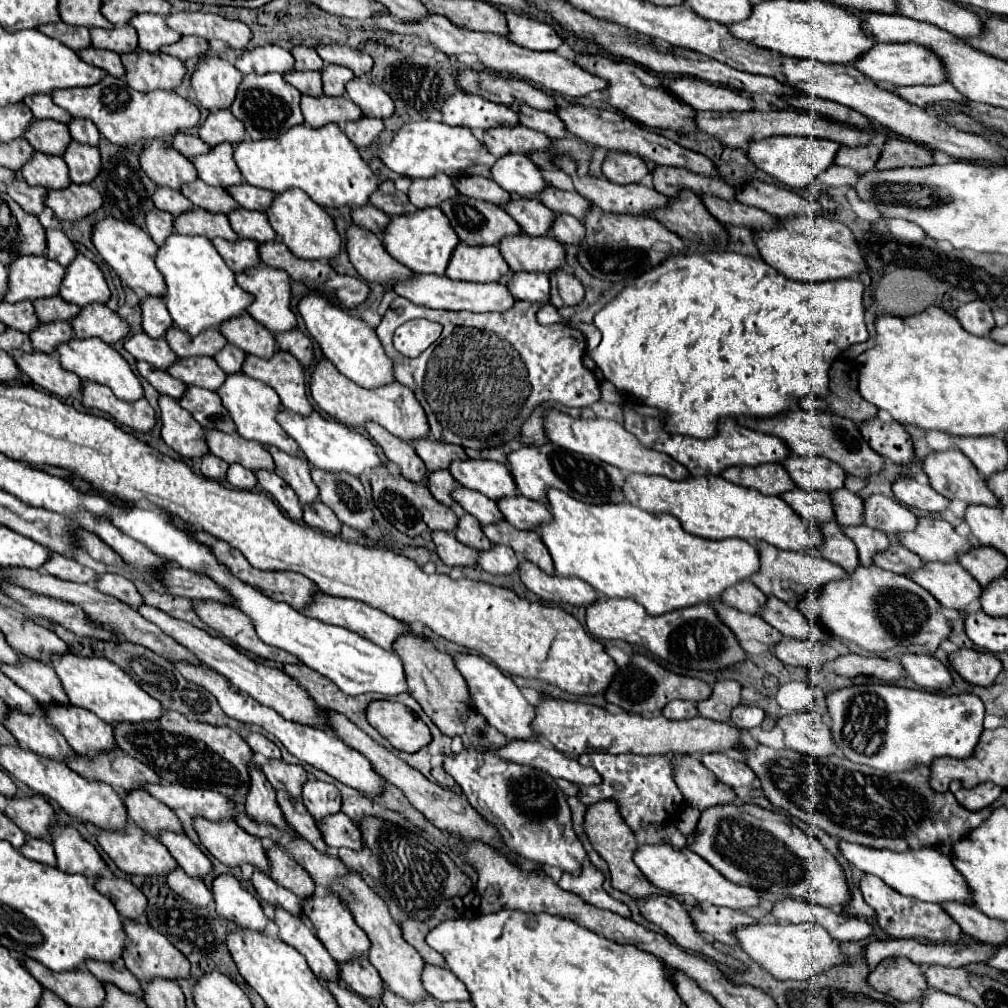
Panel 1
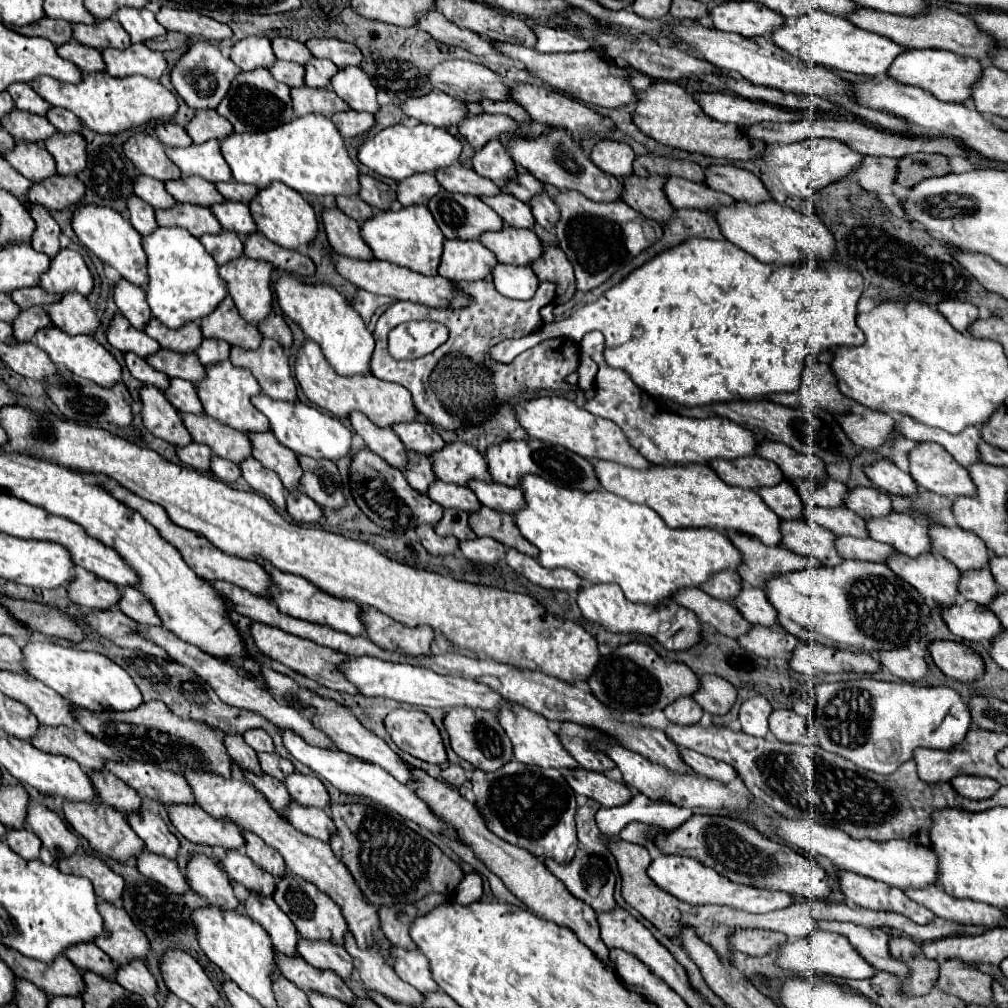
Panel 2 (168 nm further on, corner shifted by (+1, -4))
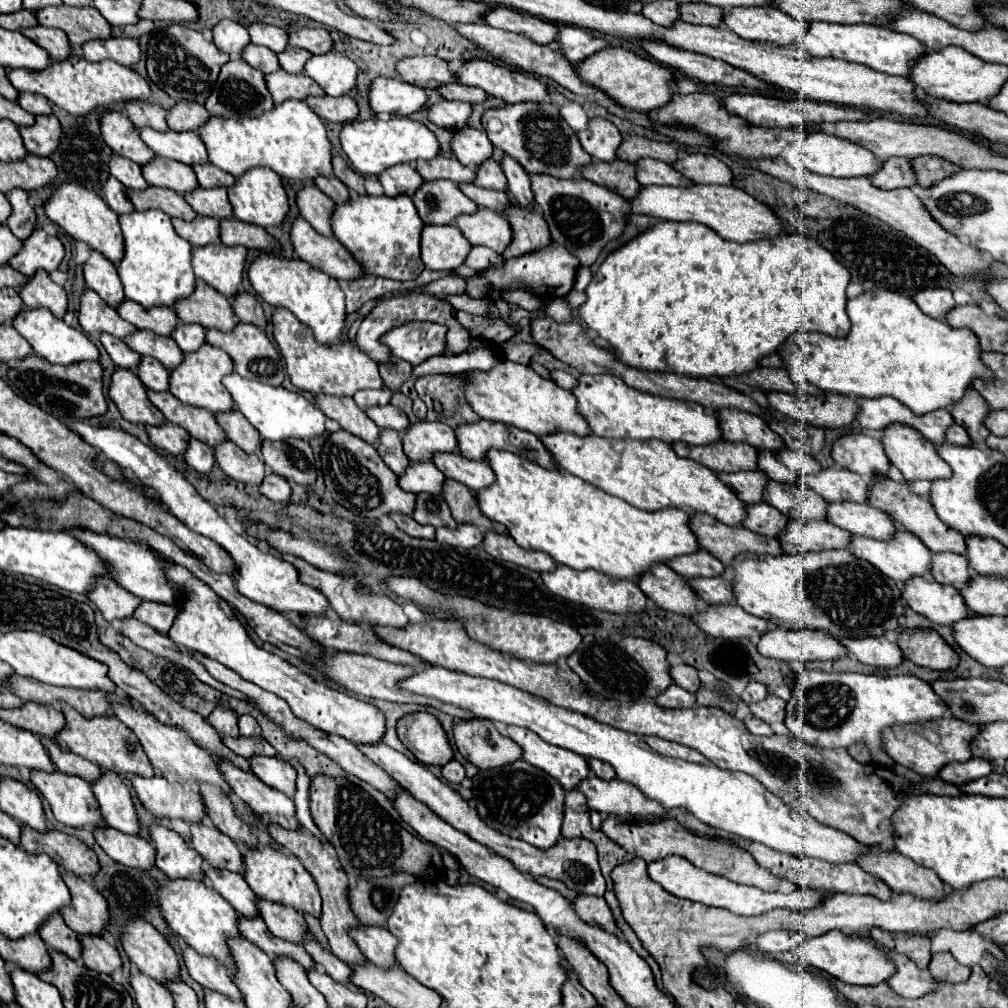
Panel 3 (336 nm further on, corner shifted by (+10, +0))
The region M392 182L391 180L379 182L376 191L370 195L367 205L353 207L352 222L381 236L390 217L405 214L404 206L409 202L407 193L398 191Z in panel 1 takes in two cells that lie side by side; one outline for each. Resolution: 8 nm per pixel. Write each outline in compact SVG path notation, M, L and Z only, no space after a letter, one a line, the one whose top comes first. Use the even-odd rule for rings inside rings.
M391 180L379 182L378 188L369 198L370 204L386 213L388 218L405 214L404 206L409 202L407 193L398 191L392 182Z
M372 204L362 205L362 207L353 207L351 211L352 222L359 227L365 227L378 236L381 236L382 230L388 225L389 218L382 210L373 207Z

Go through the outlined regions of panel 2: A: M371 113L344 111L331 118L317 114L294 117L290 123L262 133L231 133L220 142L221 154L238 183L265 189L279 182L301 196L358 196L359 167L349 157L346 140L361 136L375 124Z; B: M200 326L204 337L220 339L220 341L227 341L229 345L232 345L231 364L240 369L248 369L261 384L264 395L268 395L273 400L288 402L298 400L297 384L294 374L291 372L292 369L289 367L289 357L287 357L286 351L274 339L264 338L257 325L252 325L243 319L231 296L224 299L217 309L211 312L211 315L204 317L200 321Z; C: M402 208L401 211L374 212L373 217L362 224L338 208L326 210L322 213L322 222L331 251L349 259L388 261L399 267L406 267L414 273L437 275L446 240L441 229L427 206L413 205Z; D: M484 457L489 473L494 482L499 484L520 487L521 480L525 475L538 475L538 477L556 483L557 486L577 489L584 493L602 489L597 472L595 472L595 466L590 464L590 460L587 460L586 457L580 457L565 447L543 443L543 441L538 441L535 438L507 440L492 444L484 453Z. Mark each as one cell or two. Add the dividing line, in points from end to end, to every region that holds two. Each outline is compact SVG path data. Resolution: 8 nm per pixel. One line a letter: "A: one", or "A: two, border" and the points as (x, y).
A: two, border (331, 118), (330, 120), (336, 126), (338, 133), (345, 140)
B: two, border (263, 337), (260, 344), (253, 349), (245, 349), (240, 346), (232, 347)
C: two, border (360, 224), (360, 235), (370, 248), (375, 259)
D: one

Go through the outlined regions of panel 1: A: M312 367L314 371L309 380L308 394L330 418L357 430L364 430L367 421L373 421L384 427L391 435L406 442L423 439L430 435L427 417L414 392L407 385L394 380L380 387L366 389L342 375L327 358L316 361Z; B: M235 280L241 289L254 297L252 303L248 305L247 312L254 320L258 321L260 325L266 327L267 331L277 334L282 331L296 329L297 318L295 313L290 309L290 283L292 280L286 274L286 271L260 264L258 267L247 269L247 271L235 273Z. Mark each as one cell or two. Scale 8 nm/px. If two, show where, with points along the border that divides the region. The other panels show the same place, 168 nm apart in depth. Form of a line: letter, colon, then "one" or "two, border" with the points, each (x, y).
A: one
B: one

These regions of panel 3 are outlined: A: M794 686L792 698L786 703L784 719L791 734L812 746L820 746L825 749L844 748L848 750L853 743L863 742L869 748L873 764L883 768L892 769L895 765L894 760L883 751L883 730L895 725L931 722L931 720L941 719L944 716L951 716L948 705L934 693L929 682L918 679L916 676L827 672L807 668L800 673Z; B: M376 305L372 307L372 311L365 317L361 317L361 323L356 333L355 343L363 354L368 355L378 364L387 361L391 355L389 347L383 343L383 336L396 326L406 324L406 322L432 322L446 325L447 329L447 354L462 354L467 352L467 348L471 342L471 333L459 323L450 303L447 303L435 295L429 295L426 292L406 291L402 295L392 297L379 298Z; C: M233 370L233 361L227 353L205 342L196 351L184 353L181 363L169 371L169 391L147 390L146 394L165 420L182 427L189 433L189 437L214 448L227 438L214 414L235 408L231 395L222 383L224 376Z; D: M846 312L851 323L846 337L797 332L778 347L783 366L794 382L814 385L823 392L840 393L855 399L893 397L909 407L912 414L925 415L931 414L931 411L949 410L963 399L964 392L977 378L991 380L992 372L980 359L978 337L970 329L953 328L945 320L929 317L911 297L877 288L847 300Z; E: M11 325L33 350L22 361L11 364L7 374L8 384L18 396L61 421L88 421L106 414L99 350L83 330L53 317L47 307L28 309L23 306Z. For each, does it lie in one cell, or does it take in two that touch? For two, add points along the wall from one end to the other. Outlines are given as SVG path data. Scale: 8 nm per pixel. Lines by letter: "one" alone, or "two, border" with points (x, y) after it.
A: one
B: one
C: two, border (168, 391), (182, 402), (207, 409), (213, 414)
D: one
E: two, border (33, 352), (35, 351), (50, 362), (58, 364), (70, 364), (78, 361), (97, 362)

